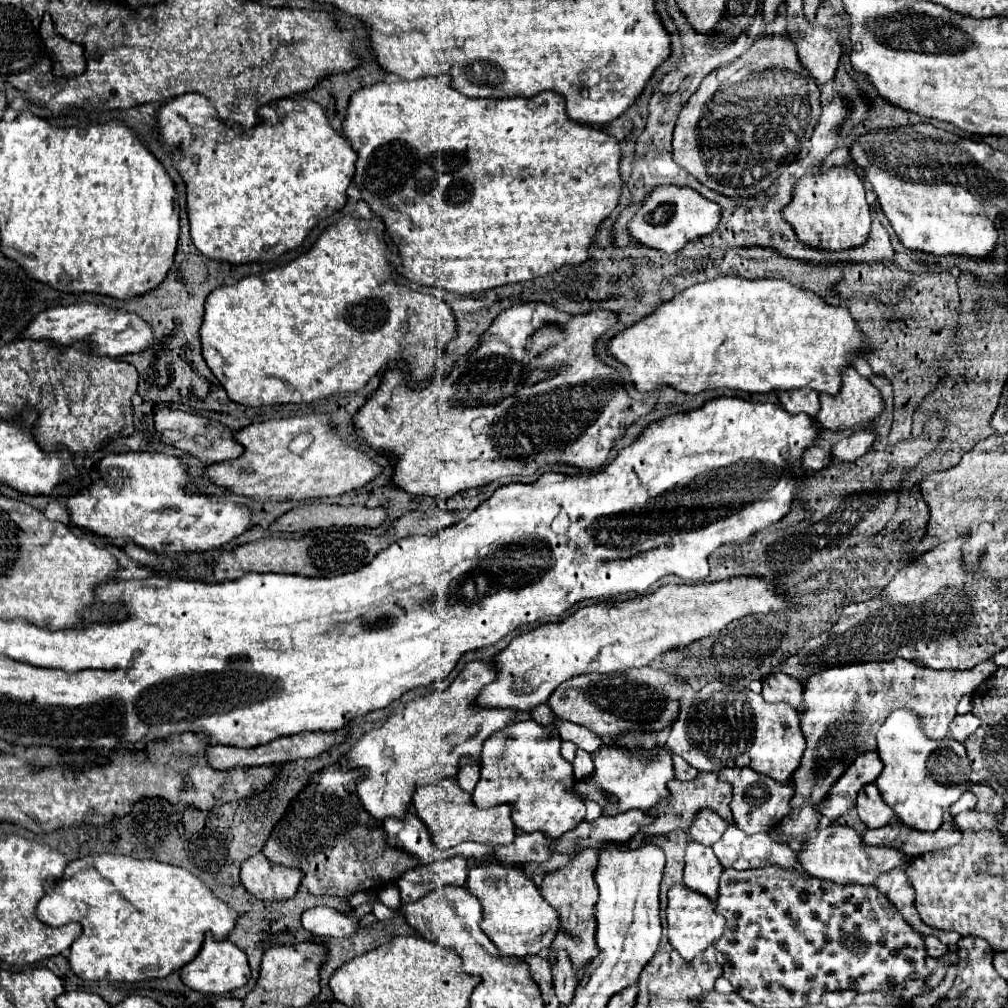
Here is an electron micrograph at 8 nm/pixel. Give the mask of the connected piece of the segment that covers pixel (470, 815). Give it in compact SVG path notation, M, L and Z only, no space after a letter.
M441 779L439 785L417 787L413 795L413 807L417 817L427 825L433 843L447 851L463 841L475 841L483 845L509 845L515 839L515 825L509 817L509 805L497 805L493 809L477 809L471 795L465 793L455 779Z

